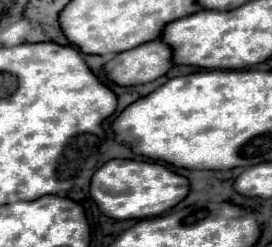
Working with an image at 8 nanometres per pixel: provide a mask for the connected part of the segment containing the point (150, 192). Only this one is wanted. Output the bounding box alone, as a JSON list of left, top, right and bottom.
[89,159,189,219]

